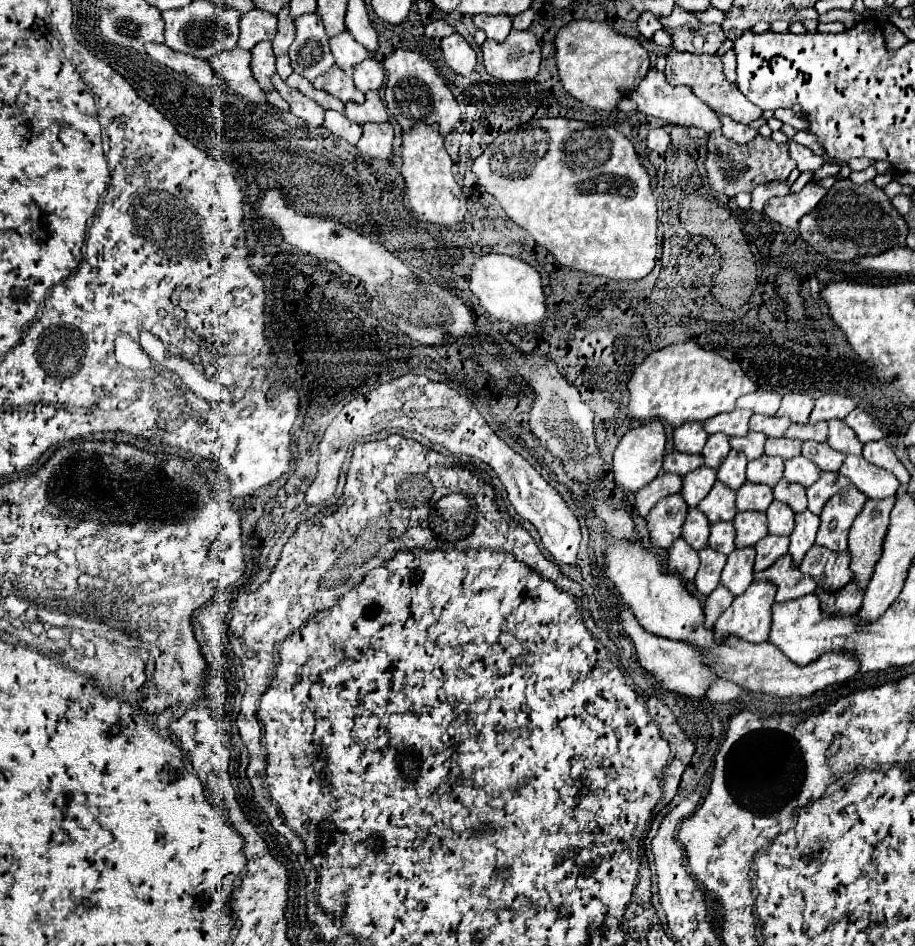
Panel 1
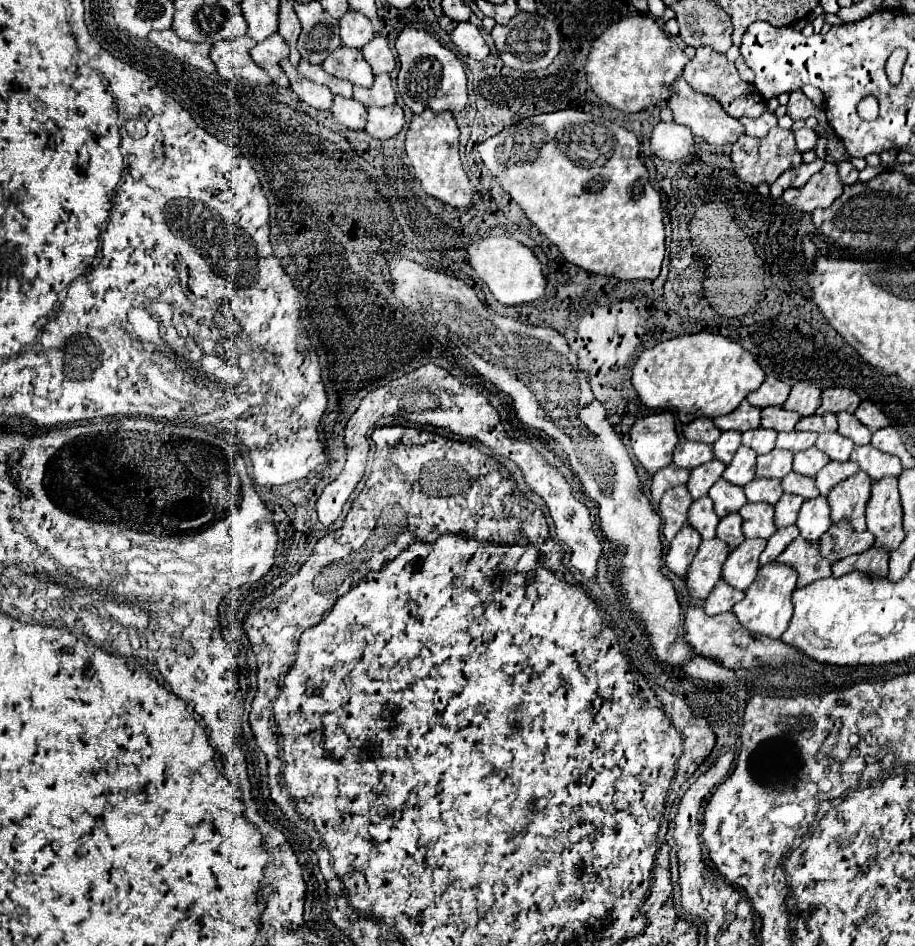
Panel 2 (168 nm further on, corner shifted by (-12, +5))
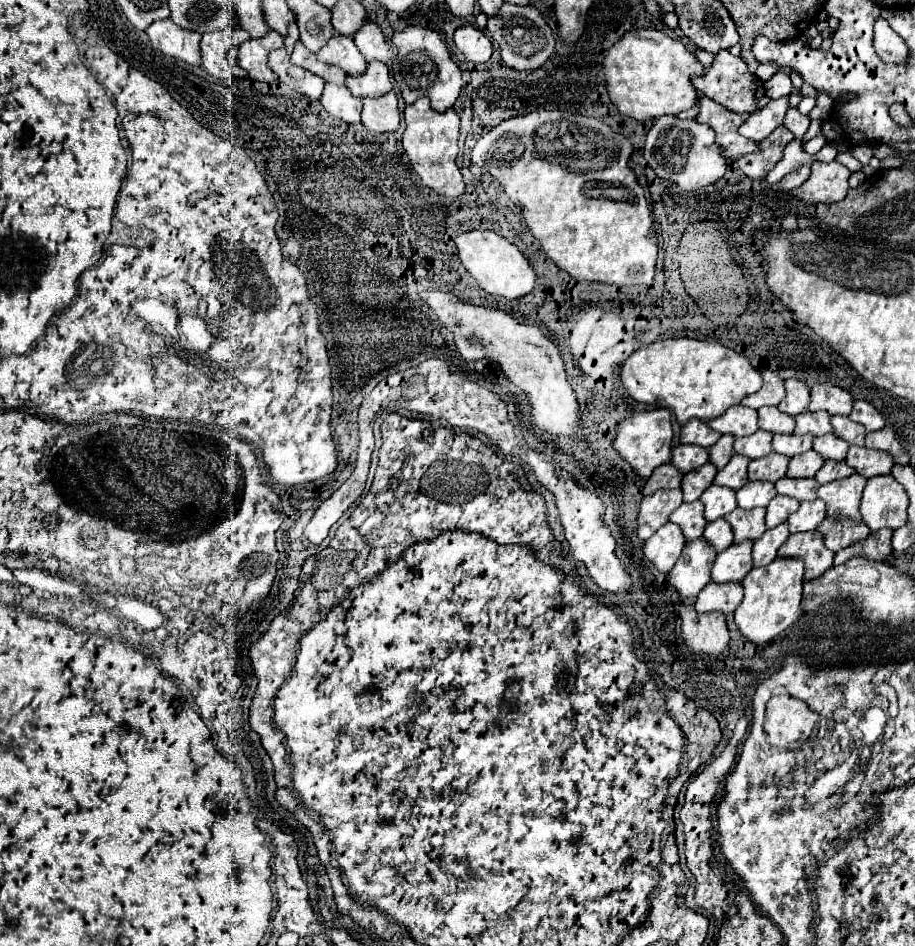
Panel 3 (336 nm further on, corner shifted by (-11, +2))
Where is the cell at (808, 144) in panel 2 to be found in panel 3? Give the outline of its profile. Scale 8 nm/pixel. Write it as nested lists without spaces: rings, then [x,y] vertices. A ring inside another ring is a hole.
[[[789,108],[783,124],[785,128],[789,128],[795,134],[795,138],[803,138],[809,128],[809,116],[803,116],[797,108]]]

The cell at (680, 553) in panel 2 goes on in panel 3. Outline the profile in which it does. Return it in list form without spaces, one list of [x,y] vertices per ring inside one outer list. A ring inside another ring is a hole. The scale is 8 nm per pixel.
[[[667,522],[653,536],[645,540],[643,552],[659,572],[669,572],[677,562],[677,558],[681,556],[683,546],[685,546],[685,536],[681,534],[681,528]]]

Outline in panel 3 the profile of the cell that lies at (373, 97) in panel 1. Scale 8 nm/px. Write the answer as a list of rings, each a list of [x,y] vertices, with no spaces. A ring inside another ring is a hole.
[[[369,62],[365,74],[359,74],[357,78],[347,76],[347,88],[353,96],[371,96],[379,98],[391,90],[389,70],[381,62]]]

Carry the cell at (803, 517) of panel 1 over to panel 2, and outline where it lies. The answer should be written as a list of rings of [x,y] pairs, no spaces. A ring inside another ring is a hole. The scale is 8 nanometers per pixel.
[[[820,495],[816,499],[804,501],[796,525],[800,529],[800,537],[804,537],[810,543],[818,541],[832,525],[832,521],[830,521],[830,505],[828,505],[826,497]]]

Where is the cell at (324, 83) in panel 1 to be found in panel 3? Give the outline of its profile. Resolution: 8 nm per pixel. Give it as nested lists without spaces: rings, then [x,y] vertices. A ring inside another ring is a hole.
[[[333,34],[333,38],[329,38],[329,42],[317,52],[317,58],[325,64],[341,66],[351,76],[357,76],[367,68],[367,62],[357,50],[353,38],[345,38],[341,34]]]

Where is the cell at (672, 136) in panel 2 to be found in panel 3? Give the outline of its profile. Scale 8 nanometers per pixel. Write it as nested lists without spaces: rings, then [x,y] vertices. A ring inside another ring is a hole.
[[[661,116],[655,120],[653,128],[647,134],[643,156],[659,178],[671,180],[685,192],[695,192],[699,188],[715,184],[727,172],[727,160],[721,154],[721,146],[715,144],[713,130],[705,124],[699,124],[697,120],[679,120],[677,116]],[[683,132],[689,132],[693,136],[691,148],[685,156],[681,156],[679,148],[675,146],[675,140],[679,140]]]

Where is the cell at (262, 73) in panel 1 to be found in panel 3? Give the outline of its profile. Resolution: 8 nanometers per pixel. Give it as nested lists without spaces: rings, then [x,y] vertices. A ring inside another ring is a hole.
[[[269,30],[263,38],[247,40],[245,44],[241,44],[237,48],[237,62],[243,70],[247,70],[251,80],[275,82],[277,76],[267,66],[267,56],[275,48],[283,48],[283,38],[281,38],[281,34]]]

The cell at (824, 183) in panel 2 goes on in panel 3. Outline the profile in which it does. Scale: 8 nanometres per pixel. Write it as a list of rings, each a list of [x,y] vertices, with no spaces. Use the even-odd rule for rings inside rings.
[[[815,160],[811,164],[809,180],[805,180],[799,188],[795,188],[795,196],[811,204],[839,202],[847,196],[849,176],[851,172],[835,160],[829,164]]]

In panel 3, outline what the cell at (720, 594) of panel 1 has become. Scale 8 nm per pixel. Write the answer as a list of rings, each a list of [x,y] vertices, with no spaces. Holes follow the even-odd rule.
[[[709,582],[697,596],[695,610],[697,612],[719,610],[727,616],[735,612],[735,608],[741,602],[741,596],[743,596],[743,586],[739,582],[725,582],[725,584]]]

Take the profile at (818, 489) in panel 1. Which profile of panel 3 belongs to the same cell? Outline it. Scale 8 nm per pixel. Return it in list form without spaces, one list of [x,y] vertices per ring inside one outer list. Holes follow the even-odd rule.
[[[825,460],[823,468],[815,474],[815,480],[819,484],[827,484],[827,482],[833,482],[833,480],[839,480],[839,478],[845,478],[845,476],[851,476],[855,470],[851,466],[847,466],[845,462],[835,462],[835,460]]]

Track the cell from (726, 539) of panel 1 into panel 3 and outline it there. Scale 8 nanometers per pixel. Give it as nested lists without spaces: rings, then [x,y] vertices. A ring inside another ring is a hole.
[[[719,518],[719,520],[713,520],[705,526],[705,532],[703,532],[703,538],[717,550],[725,550],[729,544],[733,544],[733,532],[727,524],[727,520]]]

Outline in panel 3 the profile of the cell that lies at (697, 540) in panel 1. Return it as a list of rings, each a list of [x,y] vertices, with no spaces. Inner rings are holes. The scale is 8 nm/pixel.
[[[701,500],[693,502],[693,504],[681,504],[677,510],[673,510],[673,514],[669,516],[669,522],[677,524],[687,540],[701,538],[703,528],[707,524],[707,520],[703,518],[703,504],[701,504]]]

